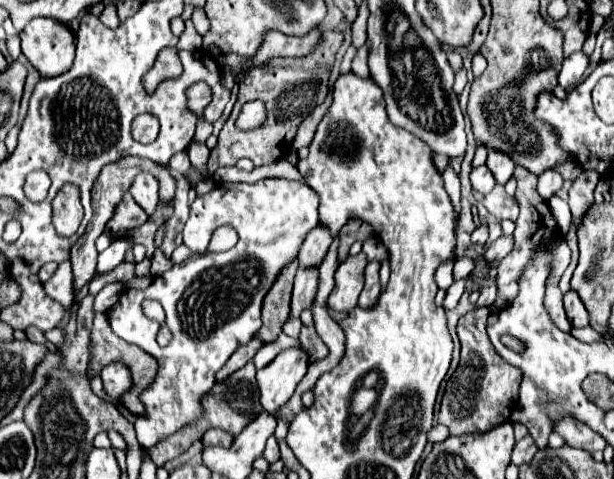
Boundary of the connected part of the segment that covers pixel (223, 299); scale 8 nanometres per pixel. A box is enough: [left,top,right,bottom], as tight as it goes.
[107,178,319,448]

